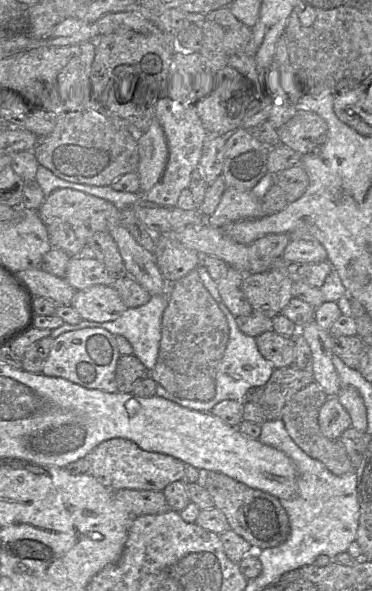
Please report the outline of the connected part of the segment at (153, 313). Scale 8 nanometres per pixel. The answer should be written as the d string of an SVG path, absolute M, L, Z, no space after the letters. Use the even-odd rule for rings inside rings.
M152 295L146 304L136 308L127 308L116 320L107 322L81 320L81 322L74 325L63 323L62 326L53 329L49 336L51 336L52 339L55 339L64 332L79 330L83 328L103 328L113 335L122 335L131 344L133 348L133 354L150 371L151 377L151 371L156 364L159 352L162 315L167 305L168 295Z

